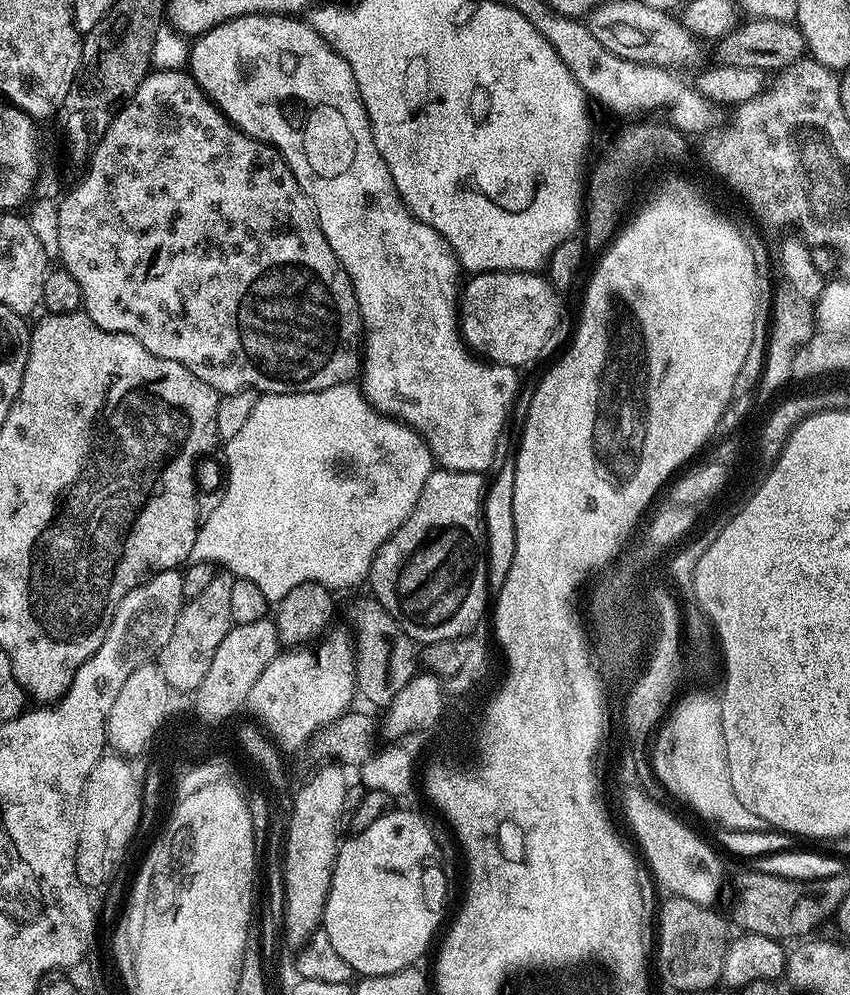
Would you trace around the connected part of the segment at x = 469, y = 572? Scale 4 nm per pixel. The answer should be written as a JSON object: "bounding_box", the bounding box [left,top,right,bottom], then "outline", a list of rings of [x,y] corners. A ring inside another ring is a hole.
{"bounding_box":[367,467,489,646],"outline":[[[437,467],[422,486],[414,510],[394,530],[392,537],[376,551],[368,571],[367,583],[372,584],[371,595],[406,630],[417,645],[427,646],[443,640],[467,636],[485,619],[484,603],[489,603],[488,547],[485,544],[484,497],[485,477],[479,472],[452,472]]]}

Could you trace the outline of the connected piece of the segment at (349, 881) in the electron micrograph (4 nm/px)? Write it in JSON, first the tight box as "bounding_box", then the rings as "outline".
{"bounding_box":[322,810,448,977],"outline":[[[390,810],[367,830],[349,835],[349,840],[339,845],[332,871],[332,889],[324,907],[322,931],[330,938],[330,946],[334,946],[334,950],[346,958],[353,973],[361,977],[385,976],[413,967],[420,962],[416,960],[423,958],[436,931],[438,936],[445,923],[444,899],[448,896],[448,880],[440,865],[436,840],[418,813],[396,811]]]}

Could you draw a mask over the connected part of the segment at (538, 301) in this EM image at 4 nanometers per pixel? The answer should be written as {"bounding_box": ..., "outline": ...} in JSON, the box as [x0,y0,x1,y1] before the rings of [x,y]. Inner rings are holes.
{"bounding_box":[458,272,560,366],"outline":[[[478,272],[469,280],[458,300],[458,327],[467,347],[489,356],[484,358],[496,366],[521,366],[538,359],[560,320],[557,289],[536,272]]]}

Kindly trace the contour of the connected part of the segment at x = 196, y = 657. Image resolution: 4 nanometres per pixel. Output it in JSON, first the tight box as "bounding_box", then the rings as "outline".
{"bounding_box":[158,570,237,694],"outline":[[[227,570],[217,571],[215,578],[198,594],[198,598],[188,600],[178,614],[178,622],[174,622],[174,634],[170,634],[170,642],[162,646],[158,653],[158,663],[166,678],[169,689],[188,694],[195,690],[206,676],[210,662],[214,658],[214,650],[226,638],[233,626],[230,614],[230,597],[237,577]]]}

